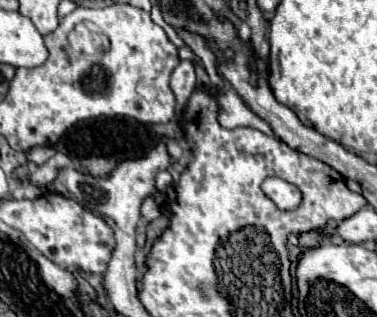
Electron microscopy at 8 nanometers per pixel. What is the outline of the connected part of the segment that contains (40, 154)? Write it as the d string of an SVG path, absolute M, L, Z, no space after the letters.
M36 146L36 148L32 148L32 150L26 152L26 158L28 158L28 162L32 162L36 166L42 166L54 154L56 154L56 148L52 148L52 146Z

